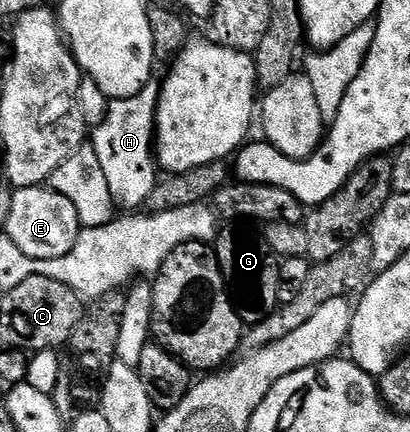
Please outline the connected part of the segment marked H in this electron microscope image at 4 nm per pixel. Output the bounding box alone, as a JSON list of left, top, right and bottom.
[92,81,159,211]

